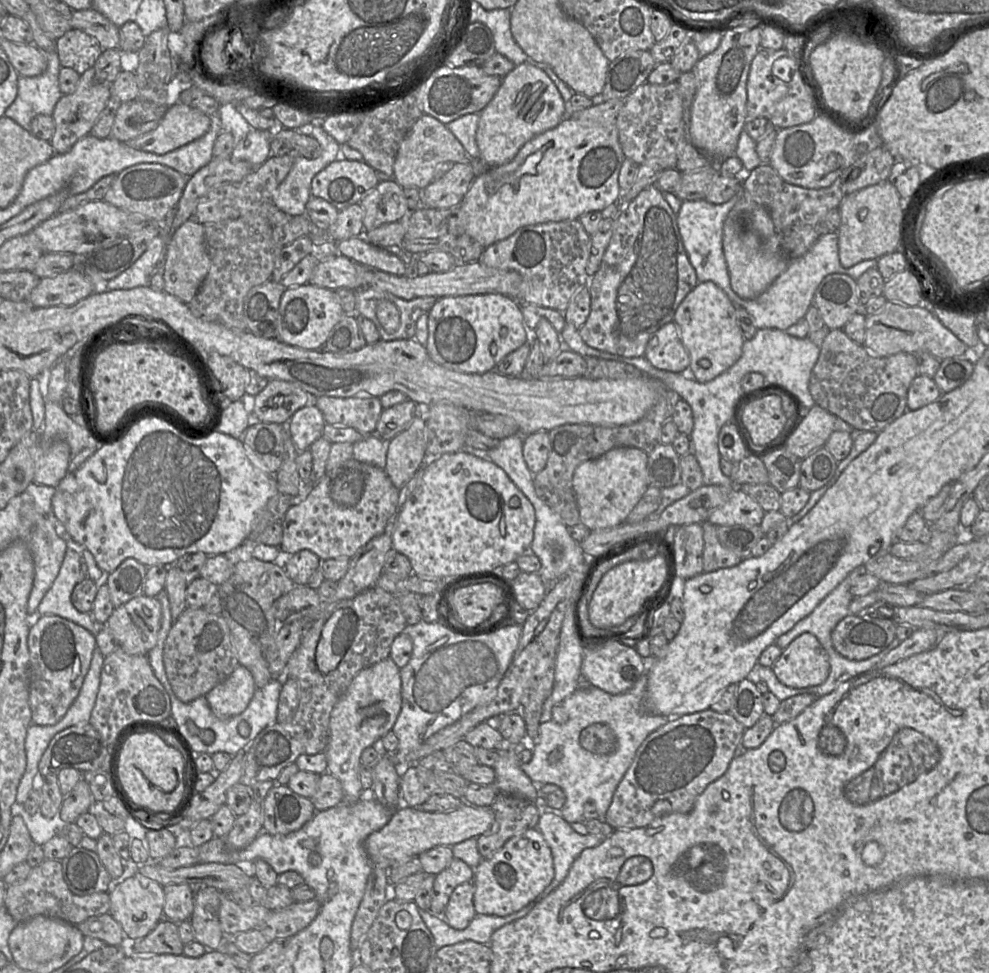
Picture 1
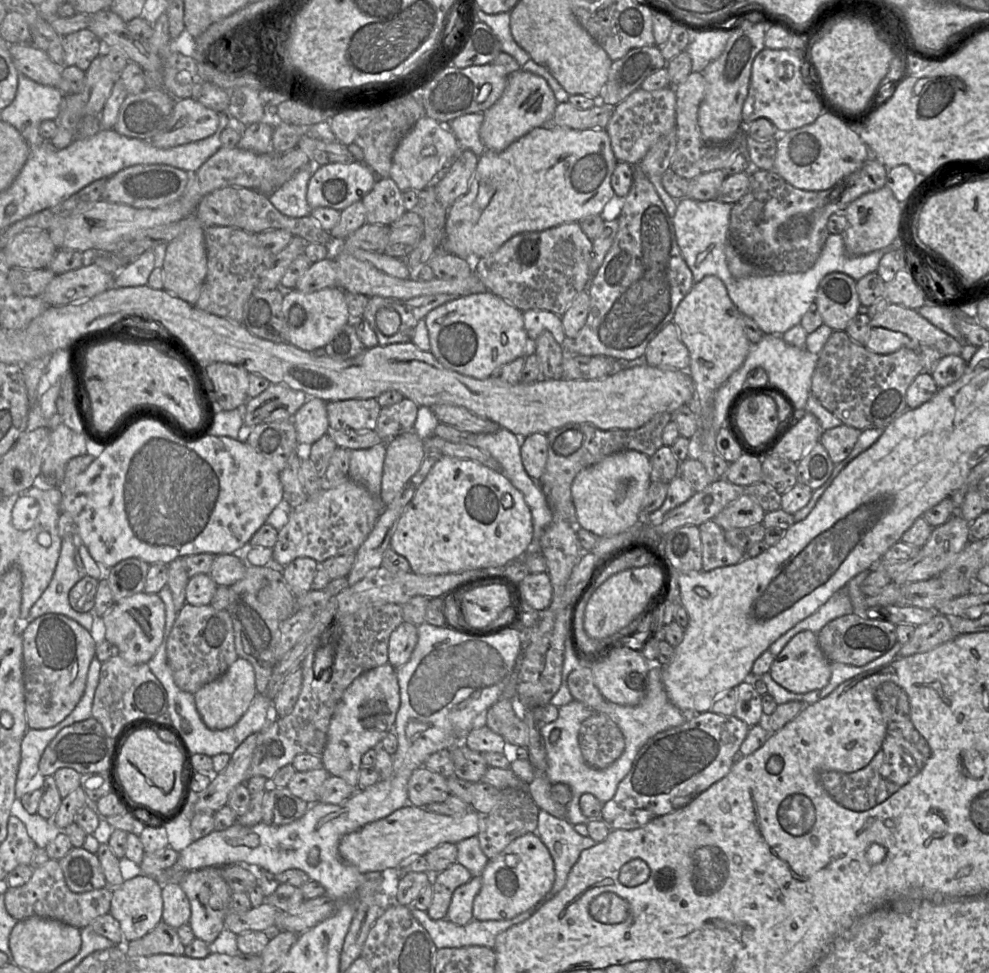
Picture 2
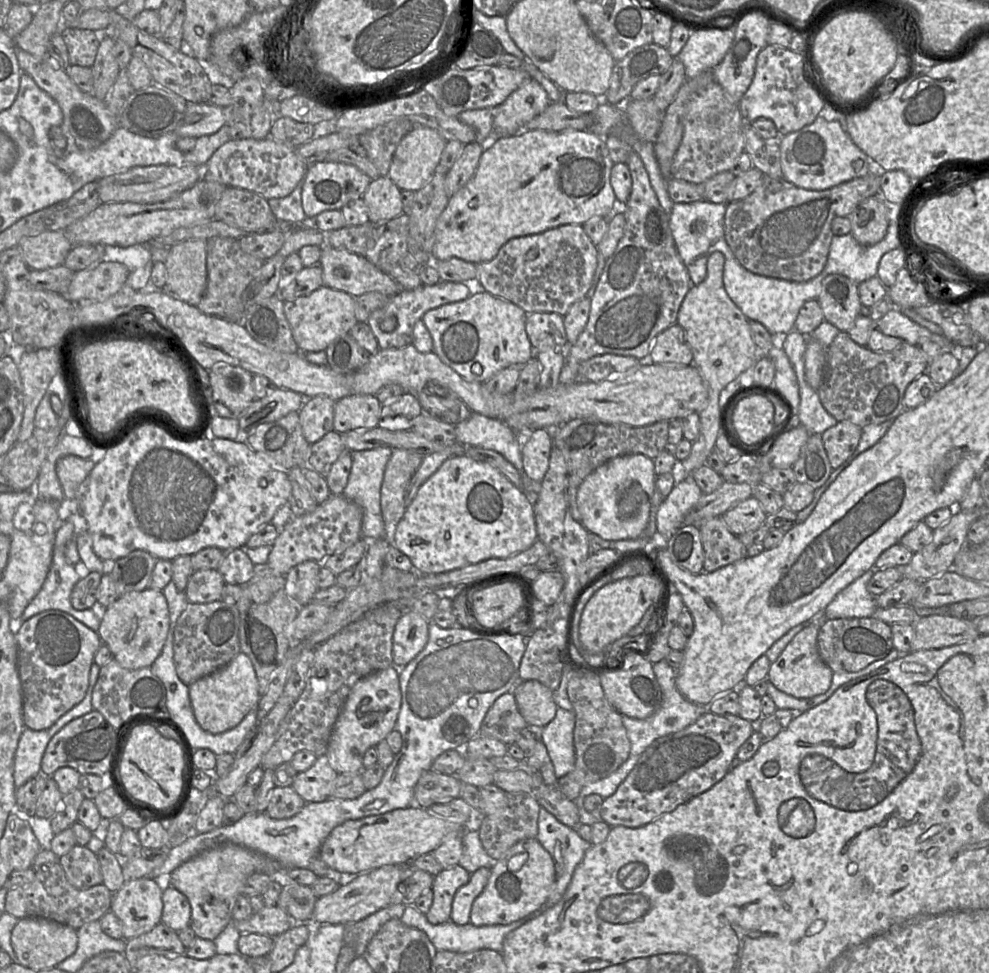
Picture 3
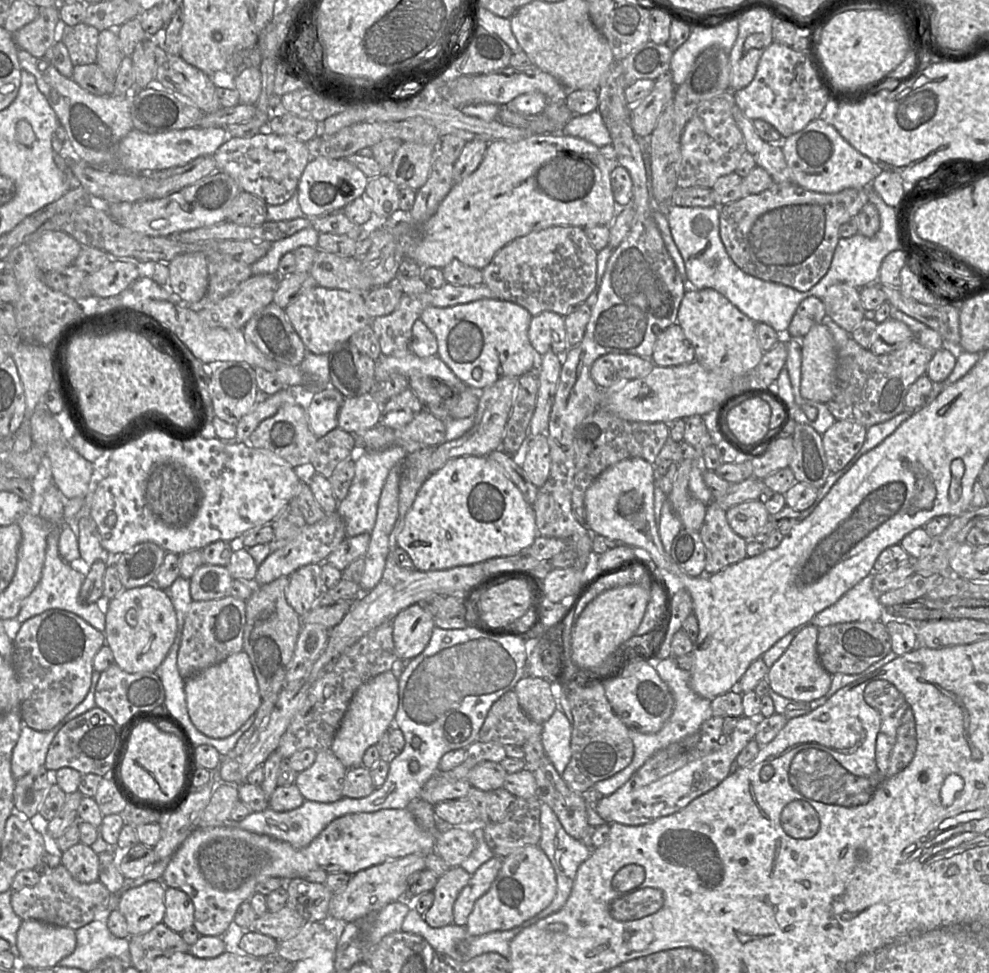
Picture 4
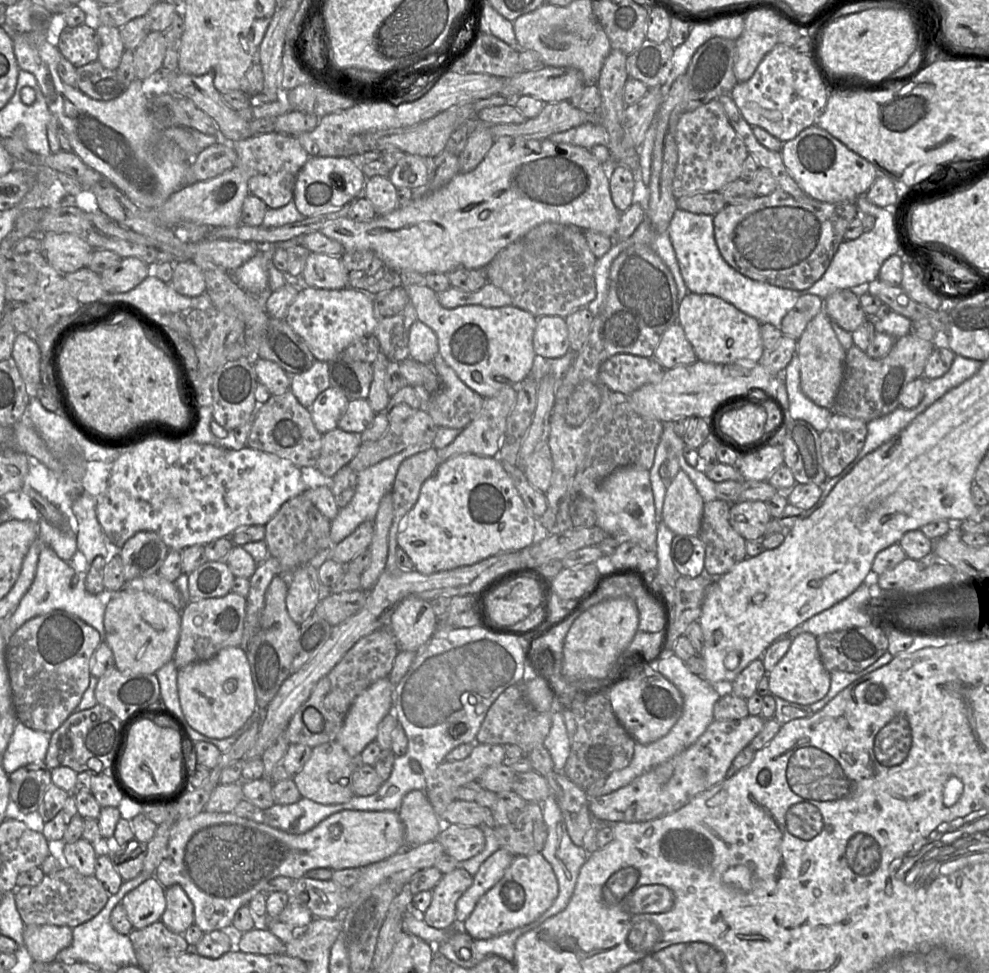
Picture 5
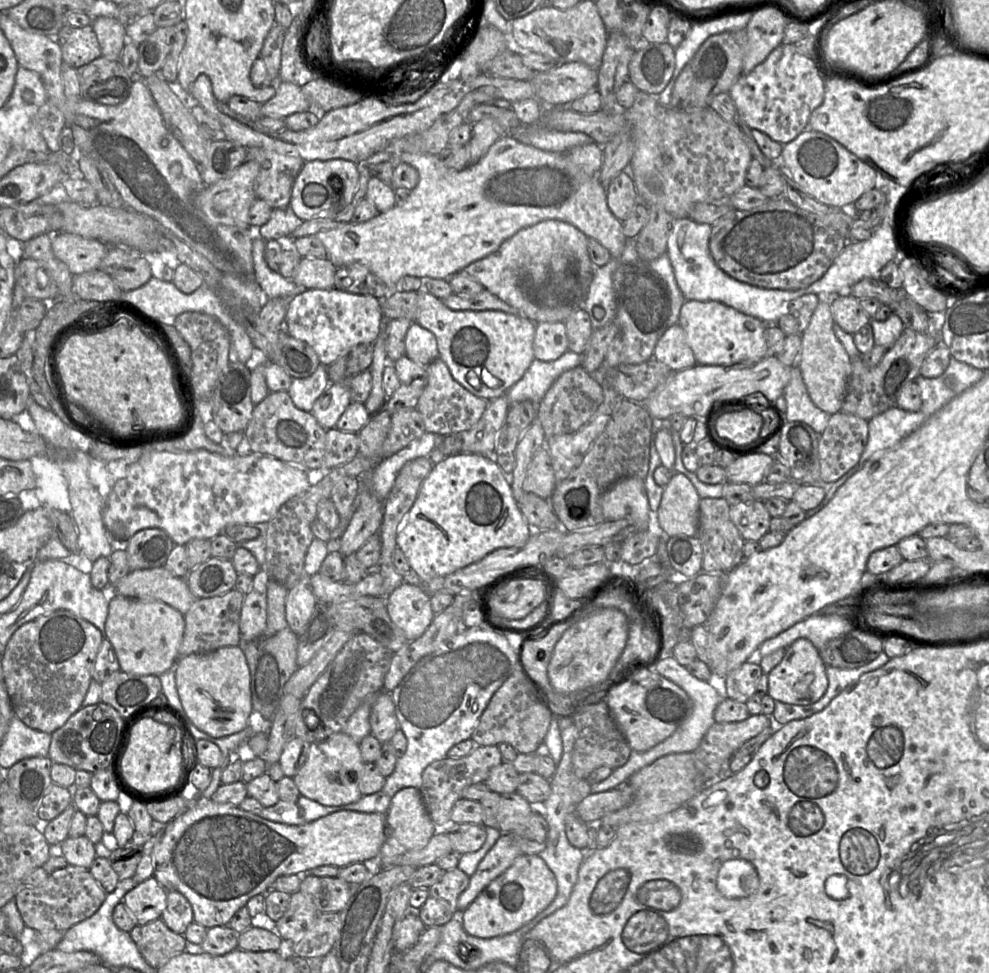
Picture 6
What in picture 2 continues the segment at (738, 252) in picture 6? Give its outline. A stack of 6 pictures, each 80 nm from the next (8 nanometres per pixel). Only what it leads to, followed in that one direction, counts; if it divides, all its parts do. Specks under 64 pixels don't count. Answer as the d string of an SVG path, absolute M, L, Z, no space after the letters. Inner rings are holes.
M875 157L869 158L854 173L838 181L824 191L807 191L795 188L785 181L775 170L751 168L750 186L747 193L733 204L730 212L729 239L747 260L764 273L794 274L806 272L819 258L829 236L827 223L836 212L844 212L847 206L860 196L877 191L886 185L888 168Z

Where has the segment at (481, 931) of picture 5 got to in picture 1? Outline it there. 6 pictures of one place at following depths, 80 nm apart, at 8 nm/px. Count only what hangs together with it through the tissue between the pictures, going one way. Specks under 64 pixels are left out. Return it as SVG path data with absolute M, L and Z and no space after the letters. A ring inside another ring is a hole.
M537 828L527 829L513 836L500 850L491 857L483 859L474 869L475 893L473 902L476 914L481 915L507 916L521 910L542 893L554 878L551 849Z

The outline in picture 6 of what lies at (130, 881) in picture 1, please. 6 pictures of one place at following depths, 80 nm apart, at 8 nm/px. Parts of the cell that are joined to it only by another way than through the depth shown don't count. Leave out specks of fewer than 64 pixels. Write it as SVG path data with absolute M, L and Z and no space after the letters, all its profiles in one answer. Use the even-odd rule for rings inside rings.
M152 876L127 892L122 903L131 912L137 925L145 925L161 918L167 906L167 890Z

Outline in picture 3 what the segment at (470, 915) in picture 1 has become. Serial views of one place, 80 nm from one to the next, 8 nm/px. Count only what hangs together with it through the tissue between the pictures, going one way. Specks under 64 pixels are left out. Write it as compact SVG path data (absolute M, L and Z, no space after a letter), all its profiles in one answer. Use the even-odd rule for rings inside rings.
M482 867L470 875L467 884L456 892L451 912L451 921L457 925L470 923L470 913L475 899L484 890L491 872L491 867Z

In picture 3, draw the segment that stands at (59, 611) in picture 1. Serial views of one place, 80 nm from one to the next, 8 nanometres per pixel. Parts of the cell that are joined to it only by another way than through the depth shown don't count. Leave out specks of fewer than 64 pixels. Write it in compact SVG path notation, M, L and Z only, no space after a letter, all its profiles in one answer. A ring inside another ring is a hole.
M58 519L56 523L55 542L53 547L52 562L47 574L47 577L43 583L38 594L31 600L26 609L24 610L20 619L23 622L31 618L32 616L39 614L47 610L61 610L73 616L78 621L89 627L94 631L98 631L101 621L96 617L93 610L76 610L70 600L70 595L75 584L81 579L78 573L75 571L73 564L68 562L65 557L65 546L72 538L74 538L74 526L70 519L61 521Z

